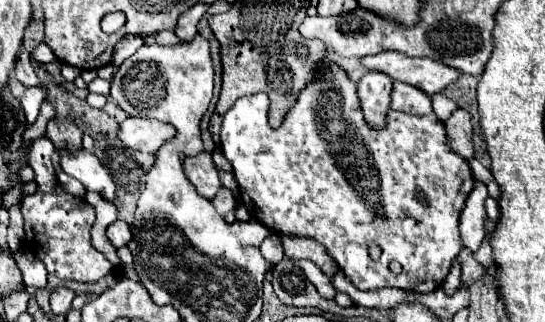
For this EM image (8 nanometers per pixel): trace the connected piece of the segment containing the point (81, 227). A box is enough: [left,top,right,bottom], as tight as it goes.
[21,137,113,283]

